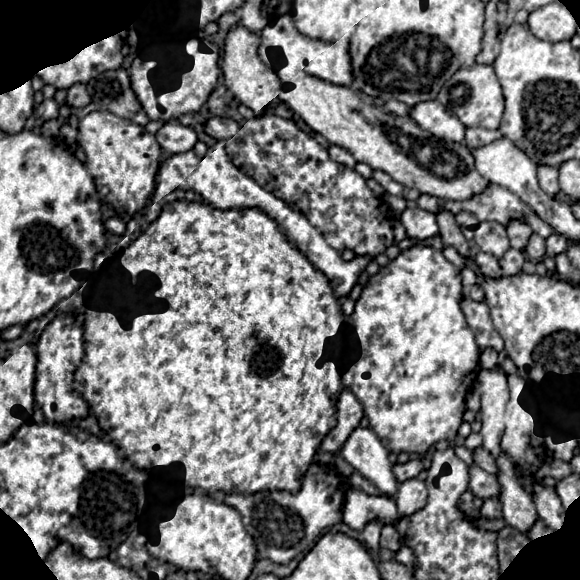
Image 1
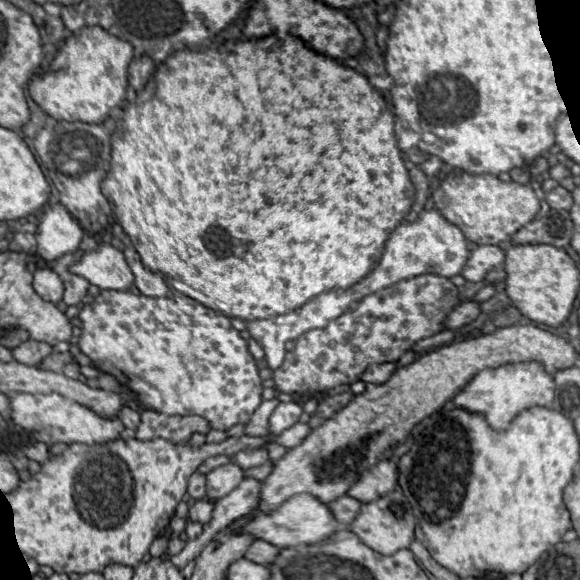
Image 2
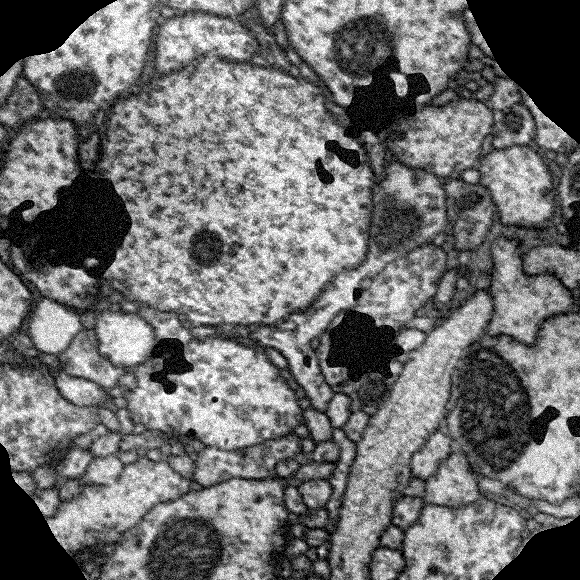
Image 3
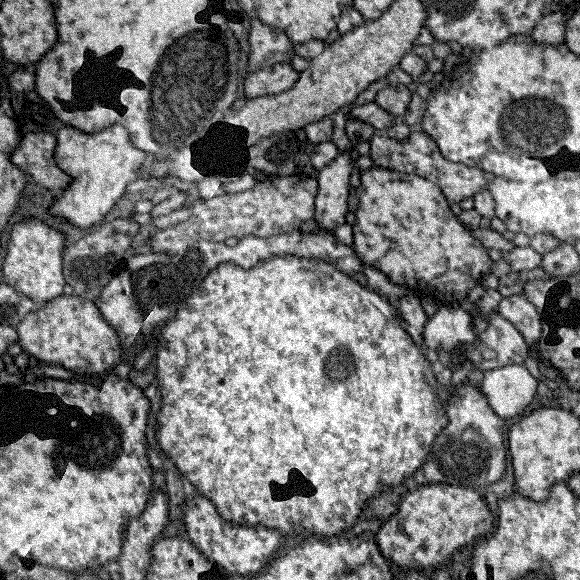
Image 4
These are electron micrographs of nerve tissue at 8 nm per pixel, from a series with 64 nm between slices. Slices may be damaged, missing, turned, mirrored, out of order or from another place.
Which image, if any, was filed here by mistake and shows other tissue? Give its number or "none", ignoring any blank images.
none

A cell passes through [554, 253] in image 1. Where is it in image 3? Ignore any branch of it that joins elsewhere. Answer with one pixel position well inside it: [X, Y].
[314, 538]

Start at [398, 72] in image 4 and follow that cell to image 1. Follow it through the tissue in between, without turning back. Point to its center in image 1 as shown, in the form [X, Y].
[535, 250]

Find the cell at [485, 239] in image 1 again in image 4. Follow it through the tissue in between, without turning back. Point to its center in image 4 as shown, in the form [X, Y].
[394, 100]

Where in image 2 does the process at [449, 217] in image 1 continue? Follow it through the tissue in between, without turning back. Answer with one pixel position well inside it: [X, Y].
[89, 510]

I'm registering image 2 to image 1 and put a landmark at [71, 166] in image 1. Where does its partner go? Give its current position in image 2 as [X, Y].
[501, 165]

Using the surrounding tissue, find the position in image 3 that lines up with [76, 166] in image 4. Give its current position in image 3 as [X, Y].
[537, 279]

